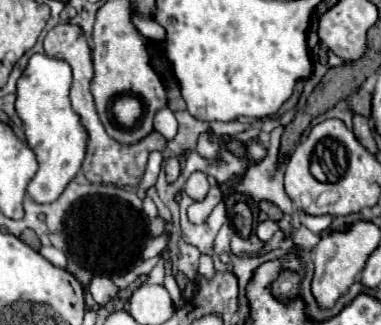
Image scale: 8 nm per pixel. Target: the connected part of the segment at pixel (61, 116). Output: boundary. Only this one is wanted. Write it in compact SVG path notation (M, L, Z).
M34 53L26 65L26 71L18 79L16 111L24 123L26 143L36 153L40 165L34 179L28 183L28 195L38 203L52 203L60 197L66 185L80 171L86 155L88 131L80 125L80 117L76 117L76 111L70 105L70 85L70 65L48 57L46 53Z

